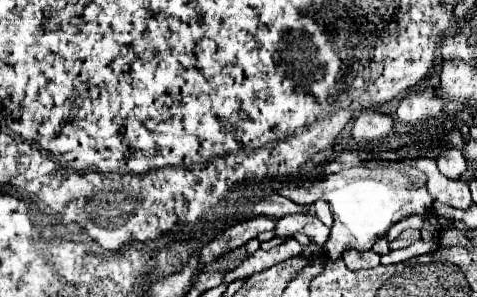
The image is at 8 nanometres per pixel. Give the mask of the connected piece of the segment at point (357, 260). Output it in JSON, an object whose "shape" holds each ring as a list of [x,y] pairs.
{"shape":[[[347,249],[347,253],[343,253],[343,261],[349,269],[369,269],[379,265],[379,255],[375,251],[355,253],[355,249]]]}

